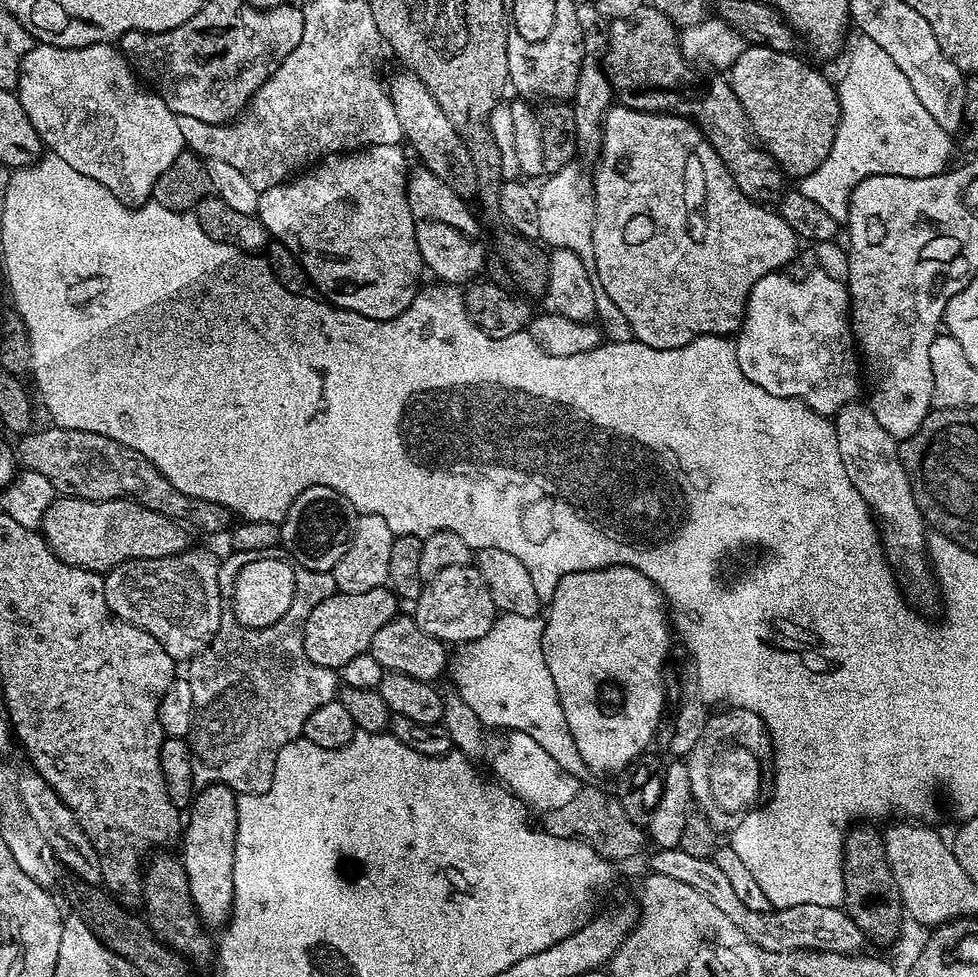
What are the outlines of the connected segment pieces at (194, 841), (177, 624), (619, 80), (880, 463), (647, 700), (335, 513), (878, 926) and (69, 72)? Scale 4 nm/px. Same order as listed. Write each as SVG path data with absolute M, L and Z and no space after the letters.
M225 784L201 787L193 795L182 828L182 863L189 880L190 898L196 912L209 929L227 925L234 902L234 846L238 832L237 793Z
M189 546L184 552L173 556L127 560L114 566L104 576L104 597L106 606L119 620L130 622L158 638L166 654L177 662L191 661L192 657L207 648L226 611L225 605L220 605L220 564L214 553L196 546Z
M648 6L627 20L612 20L608 28L608 45L604 48L602 67L608 74L614 74L614 82L622 86L624 94L646 86L672 86L682 82L686 76L694 76L694 68L680 49L680 38L675 24L671 24Z
M853 402L842 406L834 417L838 454L842 454L842 466L846 466L846 474L850 478L850 482L854 482L854 490L858 490L858 494L862 494L862 498L872 510L873 517L878 521L878 535L882 541L884 555L893 573L902 581L902 592L909 605L916 610L932 608L935 604L937 607L938 588L934 583L934 572L930 567L930 557L926 551L926 535L924 536L926 521L916 504L908 475L900 461L898 441L890 434L886 434L886 430L882 430L882 425L878 423L878 418L874 418L869 405L860 403Z
M614 564L610 568L591 568L580 572L571 572L560 578L547 605L548 616L544 620L544 637L542 650L546 658L546 666L550 666L550 678L554 678L554 690L558 702L562 706L564 726L570 730L572 744L578 750L580 763L592 772L612 772L619 774L630 762L645 755L649 751L648 743L660 724L660 715L664 712L664 659L668 656L668 632L670 636L670 616L666 611L664 595L656 589L656 584L646 574L634 570L630 566Z
M310 486L302 490L298 498L294 498L286 518L279 525L280 544L299 567L331 572L338 558L346 554L348 543L352 541L357 515L352 503L342 494L338 494L338 490L330 490L330 486Z
M856 826L844 837L844 903L842 905L850 919L856 923L869 941L877 940L888 944L900 932L902 907L884 853L884 837L879 831L871 832L871 827Z
M33 43L26 58L22 58L20 77L14 91L20 97L22 110L26 110L26 118L30 118L51 155L74 166L78 174L86 174L86 178L102 182L102 186L106 186L106 190L114 193L123 204L139 206L145 203L152 195L154 182L158 182L170 162L185 151L182 130L178 130L174 113L160 96L141 83L119 47L112 44L59 48Z

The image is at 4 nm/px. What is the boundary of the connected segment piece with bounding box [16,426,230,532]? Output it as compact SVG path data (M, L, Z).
M55 426L48 428L27 433L19 441L20 448L18 444L16 452L21 465L27 471L49 479L55 493L83 500L133 500L146 510L154 510L193 529L201 528L204 532L220 532L229 527L228 509L174 490L166 477L133 448L122 446L114 442L114 438L106 438L102 434Z

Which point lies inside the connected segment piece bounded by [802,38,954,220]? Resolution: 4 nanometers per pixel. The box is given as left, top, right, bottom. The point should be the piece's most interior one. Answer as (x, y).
(884, 131)

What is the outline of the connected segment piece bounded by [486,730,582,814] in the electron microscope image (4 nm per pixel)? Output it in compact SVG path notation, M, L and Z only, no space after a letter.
M504 730L489 735L486 752L489 757L492 755L492 772L497 776L493 777L533 813L543 814L565 806L581 790L581 781L576 781L577 777L573 773L554 762L554 758L550 758L550 754L546 754L546 750L542 750L542 746L530 738L530 734Z

